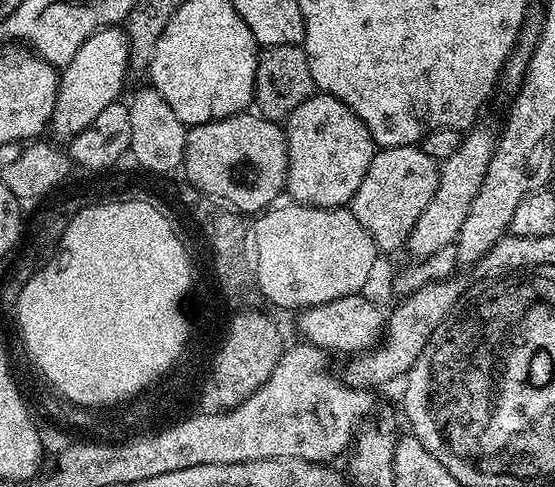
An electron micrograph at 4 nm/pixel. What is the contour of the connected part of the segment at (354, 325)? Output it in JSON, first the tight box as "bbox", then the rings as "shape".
{"bbox":[298,293,385,356],"shape":[[[362,293],[350,294],[298,311],[299,334],[303,337],[300,339],[318,350],[324,352],[340,350],[341,353],[347,354],[346,356],[375,349],[383,336],[385,314],[384,311],[379,311],[369,299],[363,297]]]}

